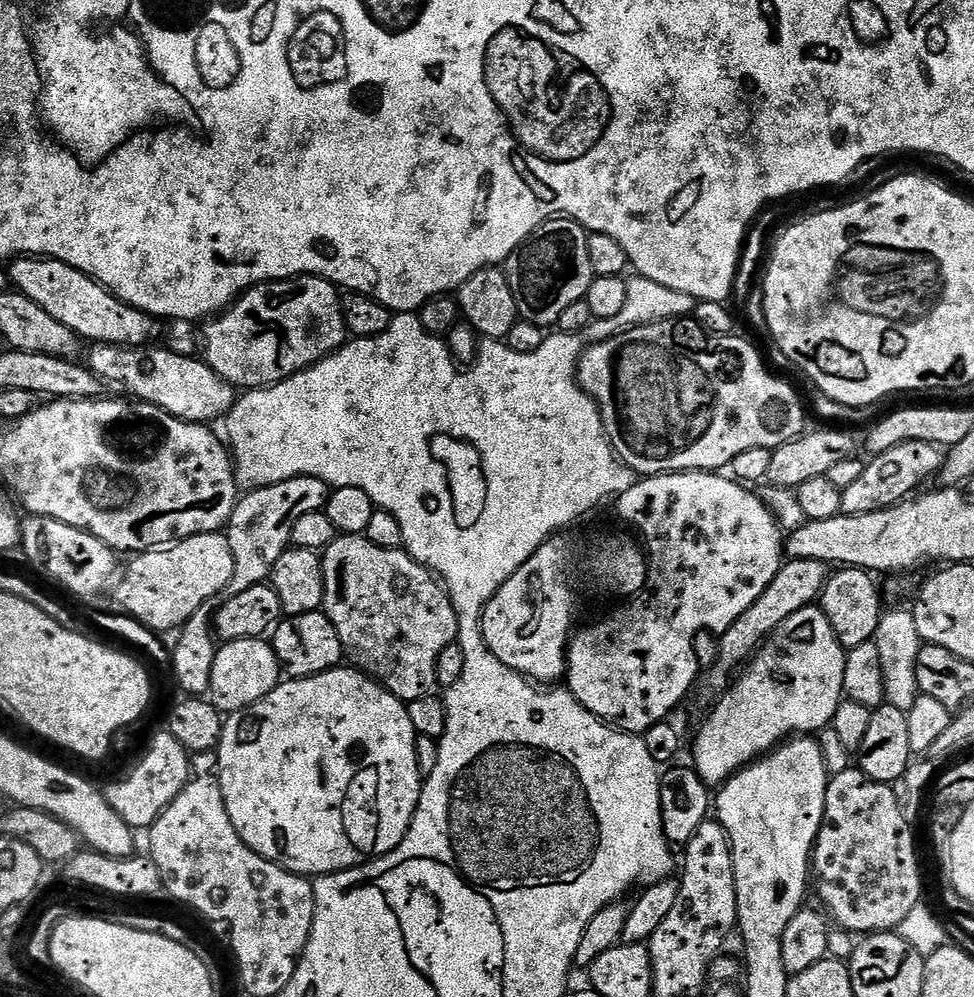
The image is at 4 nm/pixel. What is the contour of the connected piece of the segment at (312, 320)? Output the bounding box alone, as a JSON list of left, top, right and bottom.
[202,276,350,390]

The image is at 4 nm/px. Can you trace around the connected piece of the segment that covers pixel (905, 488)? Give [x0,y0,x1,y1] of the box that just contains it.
[841,442,945,516]

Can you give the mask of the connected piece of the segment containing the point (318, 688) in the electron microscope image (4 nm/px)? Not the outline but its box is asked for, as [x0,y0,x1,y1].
[218,667,422,876]

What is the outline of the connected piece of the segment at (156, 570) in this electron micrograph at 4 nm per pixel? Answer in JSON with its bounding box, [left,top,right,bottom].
[118,532,236,634]

